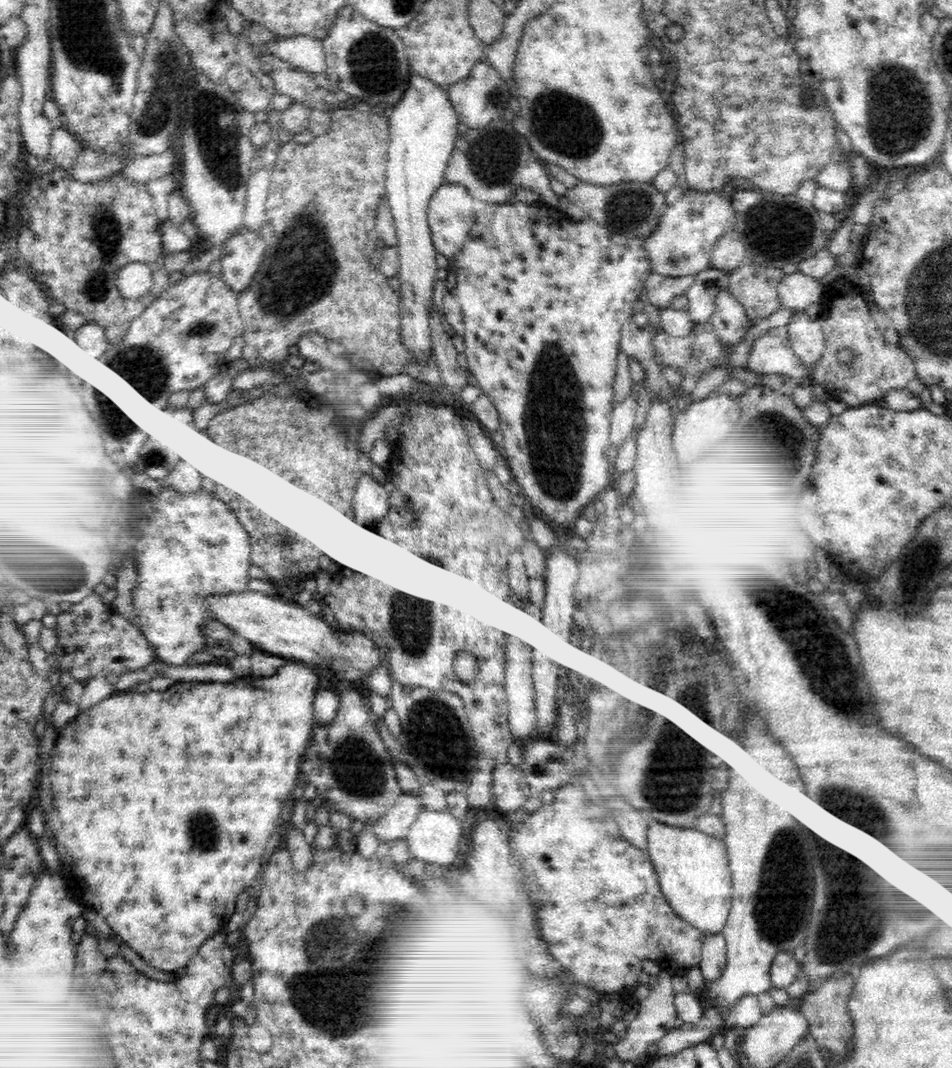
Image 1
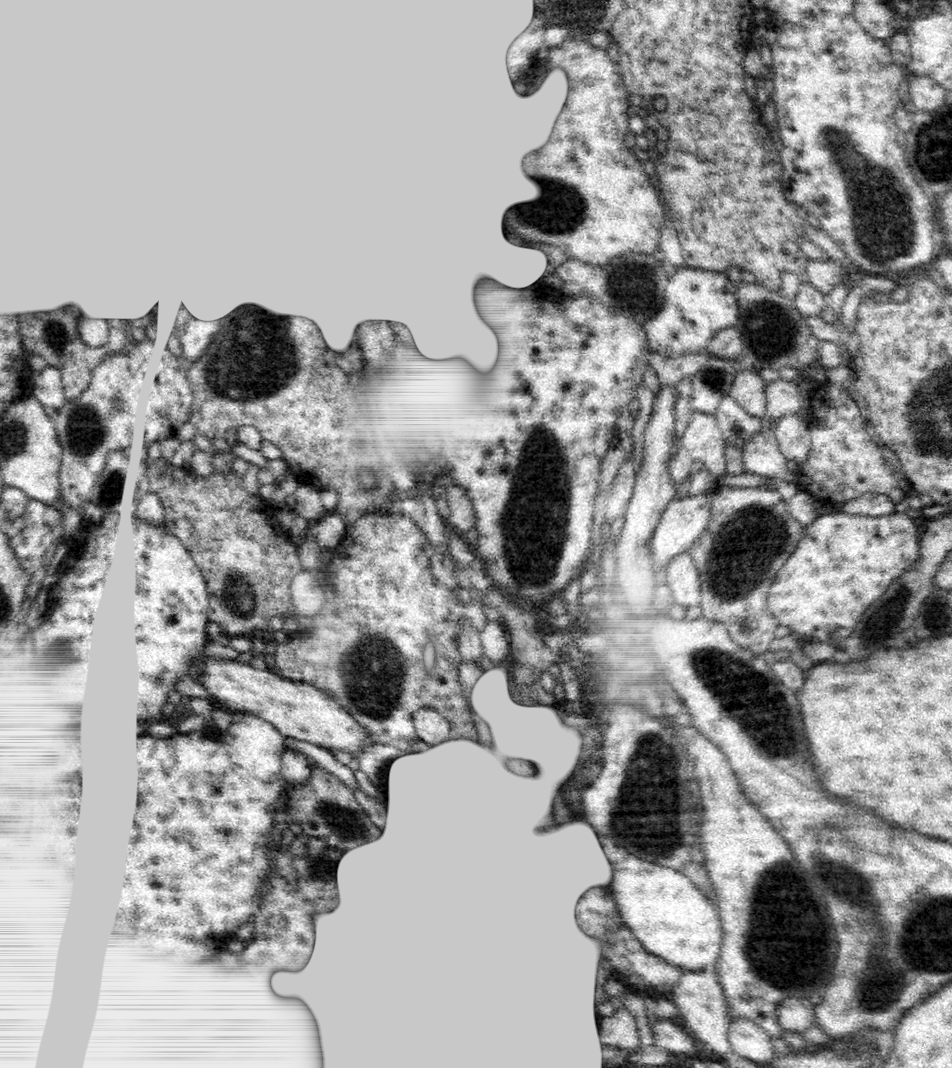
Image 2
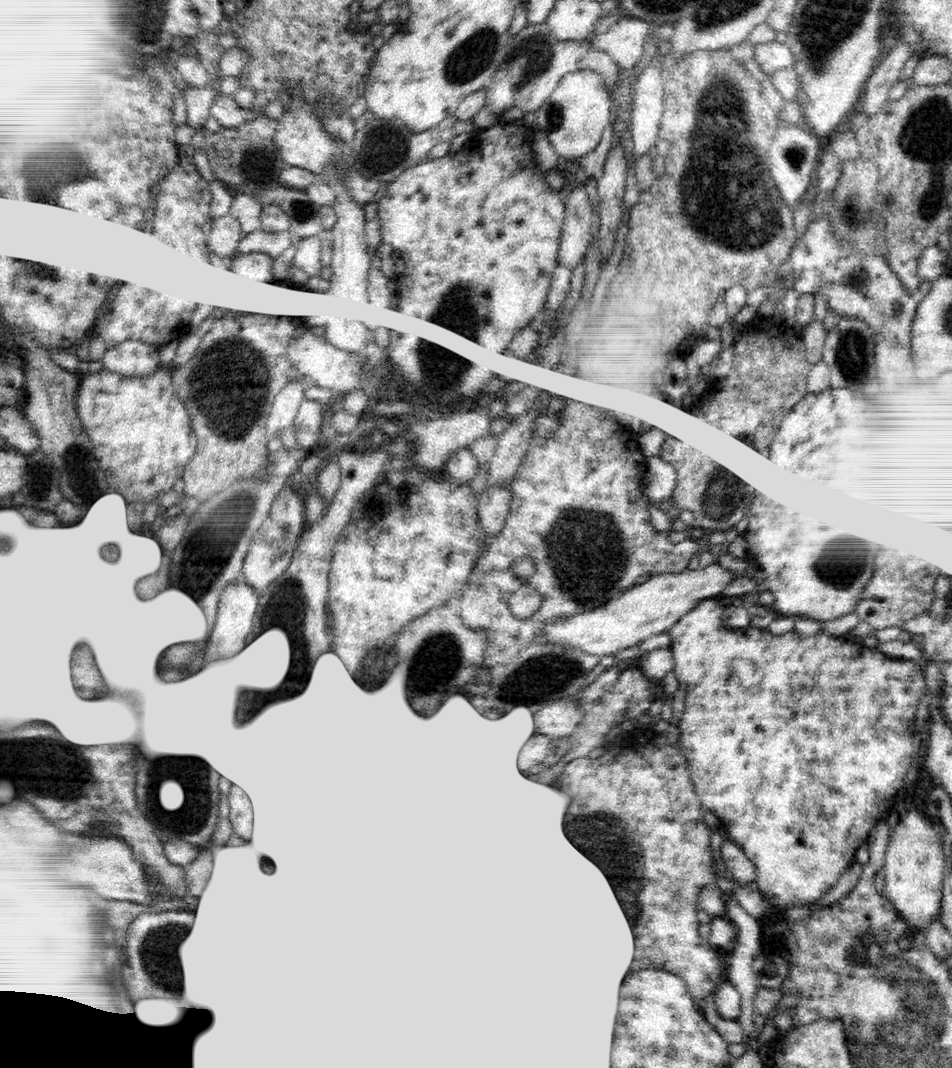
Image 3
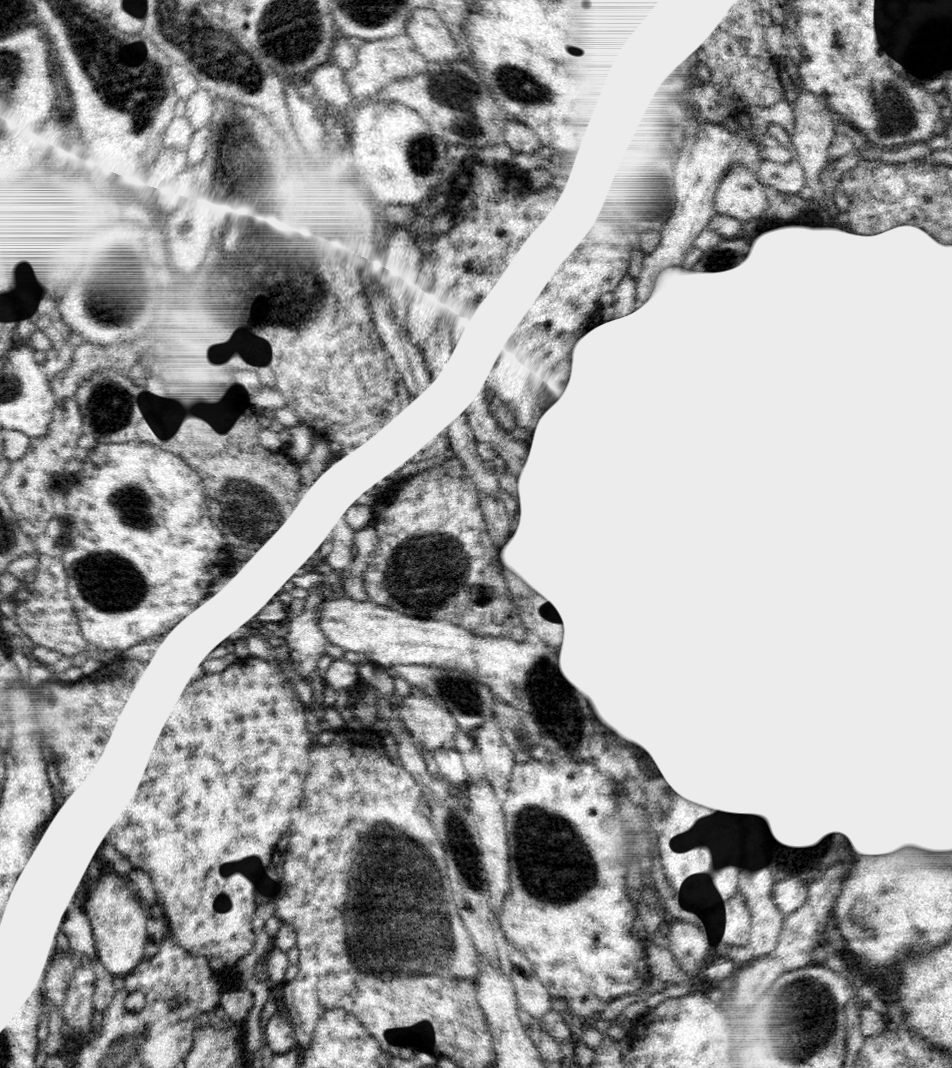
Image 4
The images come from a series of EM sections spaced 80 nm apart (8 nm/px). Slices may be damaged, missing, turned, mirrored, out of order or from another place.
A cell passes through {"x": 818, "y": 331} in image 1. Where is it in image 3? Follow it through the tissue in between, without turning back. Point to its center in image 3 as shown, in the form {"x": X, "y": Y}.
{"x": 222, "y": 242}

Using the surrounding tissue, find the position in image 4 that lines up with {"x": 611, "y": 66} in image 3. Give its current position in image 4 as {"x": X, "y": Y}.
{"x": 349, "y": 111}

